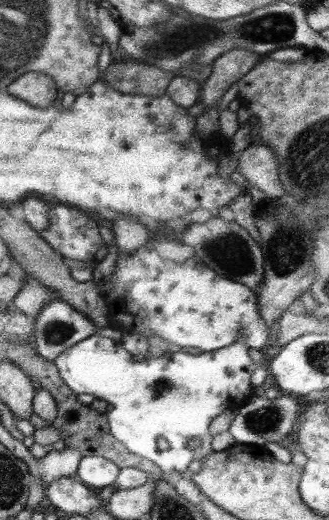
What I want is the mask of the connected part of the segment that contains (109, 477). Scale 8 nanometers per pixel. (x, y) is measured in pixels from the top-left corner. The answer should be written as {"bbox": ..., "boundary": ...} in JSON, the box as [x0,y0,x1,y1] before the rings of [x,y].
{"bbox":[75,455,120,490],"boundary":[[[96,455],[82,457],[75,478],[79,479],[92,489],[98,490],[103,487],[114,485],[120,467],[113,461]]]}

